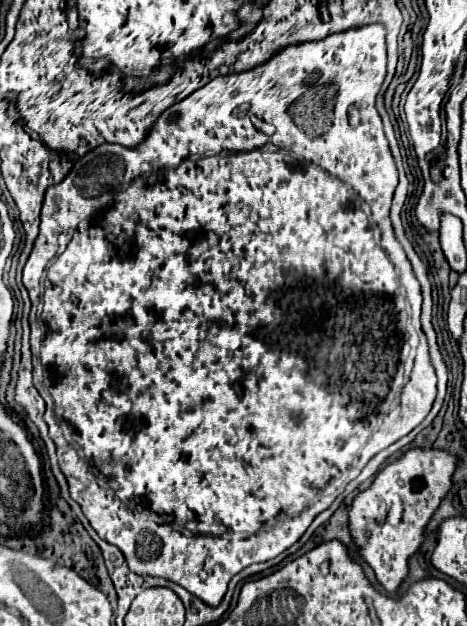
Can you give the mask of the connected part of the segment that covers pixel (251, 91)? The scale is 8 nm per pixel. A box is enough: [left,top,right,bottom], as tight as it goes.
[22,26,437,606]

